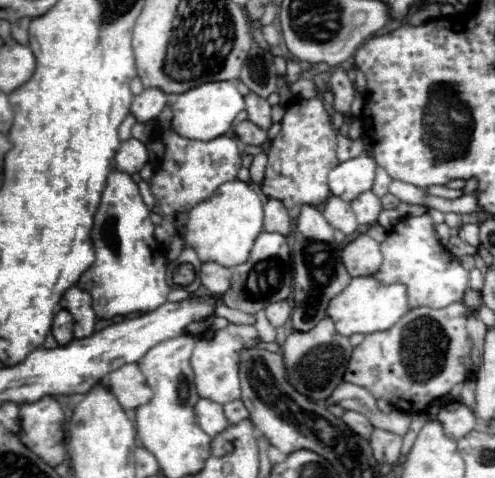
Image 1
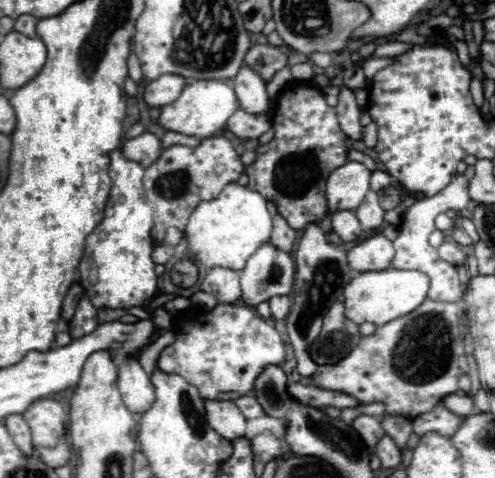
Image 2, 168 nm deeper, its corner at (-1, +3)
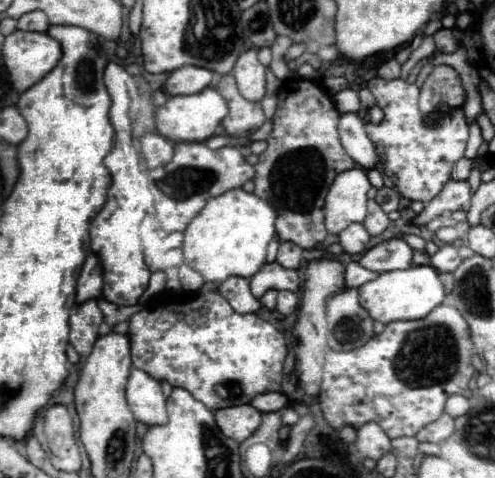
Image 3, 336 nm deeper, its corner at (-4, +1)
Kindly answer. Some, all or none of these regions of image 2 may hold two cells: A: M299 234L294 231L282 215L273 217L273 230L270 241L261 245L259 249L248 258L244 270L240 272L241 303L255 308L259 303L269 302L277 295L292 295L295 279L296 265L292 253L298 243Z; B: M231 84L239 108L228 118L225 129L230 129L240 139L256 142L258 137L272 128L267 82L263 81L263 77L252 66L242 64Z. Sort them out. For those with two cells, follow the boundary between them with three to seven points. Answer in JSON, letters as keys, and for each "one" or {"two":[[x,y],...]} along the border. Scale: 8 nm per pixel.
{"A":{"two":[[268,242],[280,249],[291,254]]},"B":{"two":[[239,108],[241,107],[253,113],[269,113]]}}

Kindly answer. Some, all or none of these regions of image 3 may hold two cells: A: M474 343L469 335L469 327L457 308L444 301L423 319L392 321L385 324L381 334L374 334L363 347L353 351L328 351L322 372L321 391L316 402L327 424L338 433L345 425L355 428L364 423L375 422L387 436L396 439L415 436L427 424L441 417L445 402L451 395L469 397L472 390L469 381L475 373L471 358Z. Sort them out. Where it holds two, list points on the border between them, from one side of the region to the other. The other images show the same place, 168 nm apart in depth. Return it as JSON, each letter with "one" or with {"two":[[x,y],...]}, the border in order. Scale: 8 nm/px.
{"A":"one"}

